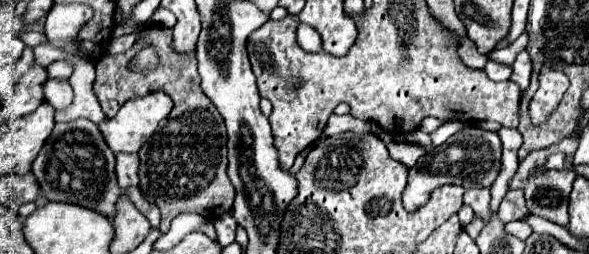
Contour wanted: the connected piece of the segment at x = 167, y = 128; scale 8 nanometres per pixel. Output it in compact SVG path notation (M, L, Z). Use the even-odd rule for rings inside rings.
M147 26L131 50L103 56L95 70L97 78L93 92L107 118L115 116L119 106L133 98L133 88L137 96L145 90L165 90L175 106L171 114L161 122L157 132L141 146L139 158L139 178L145 198L159 206L161 210L161 232L169 230L171 220L181 212L197 212L207 220L215 220L227 214L233 206L235 190L227 176L227 134L225 122L213 102L205 96L199 84L195 54L177 54L173 50L173 32L165 26ZM153 44L159 52L159 66L151 72L131 72L127 70L129 60L141 50L141 46Z

